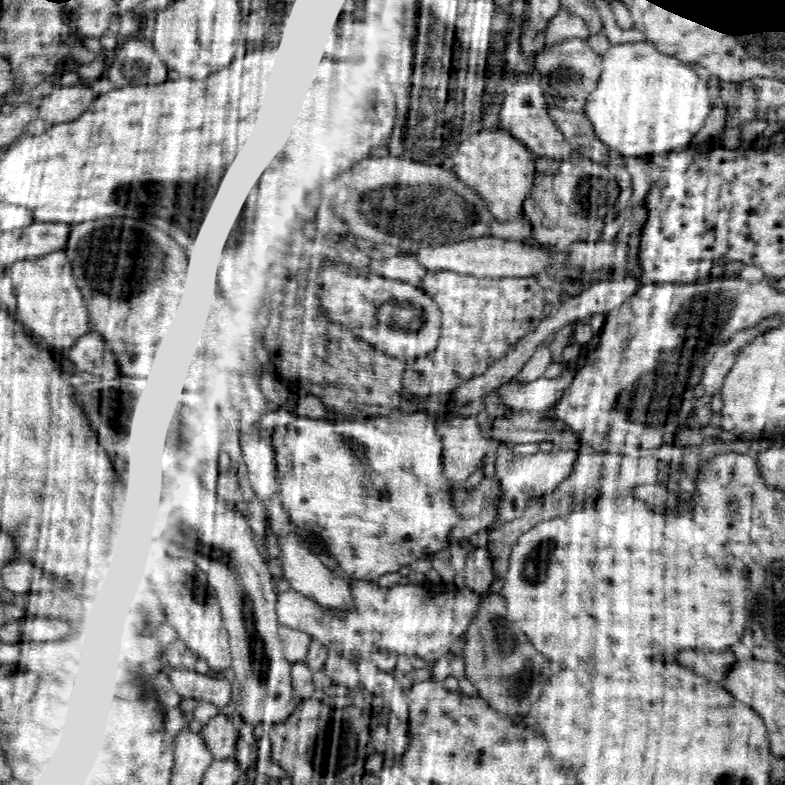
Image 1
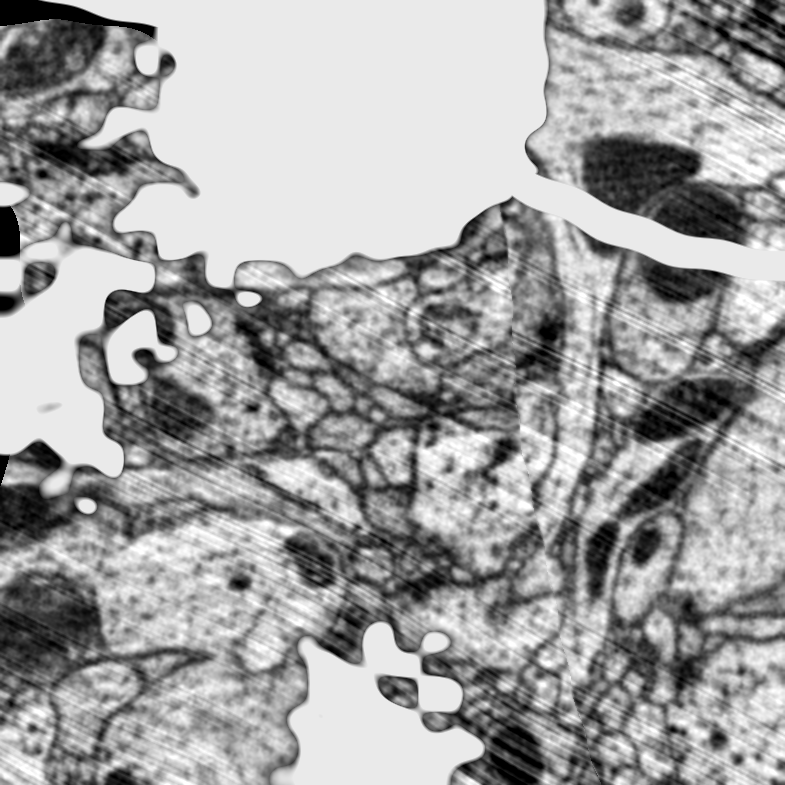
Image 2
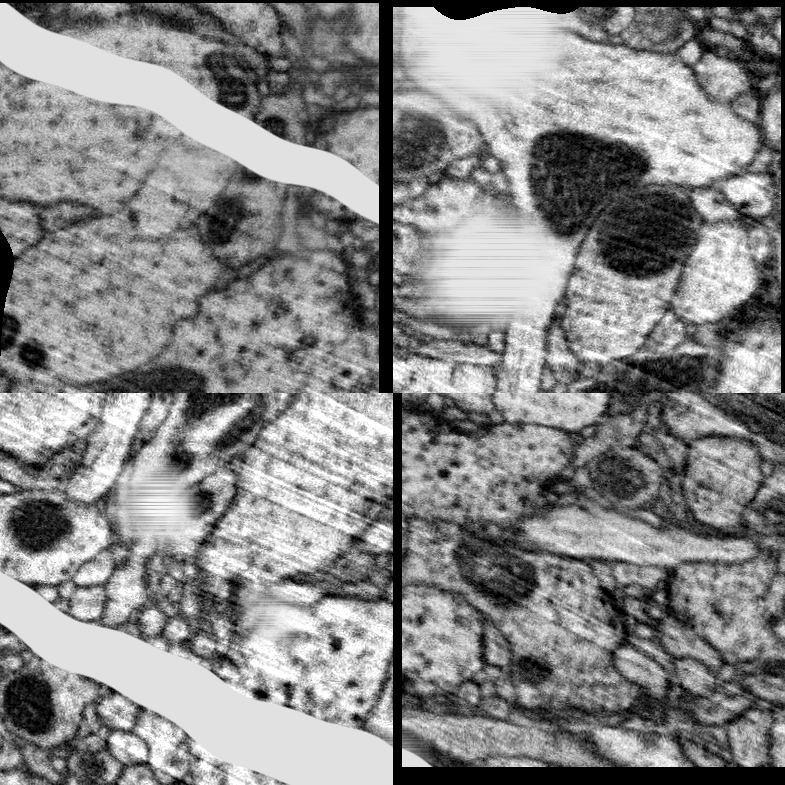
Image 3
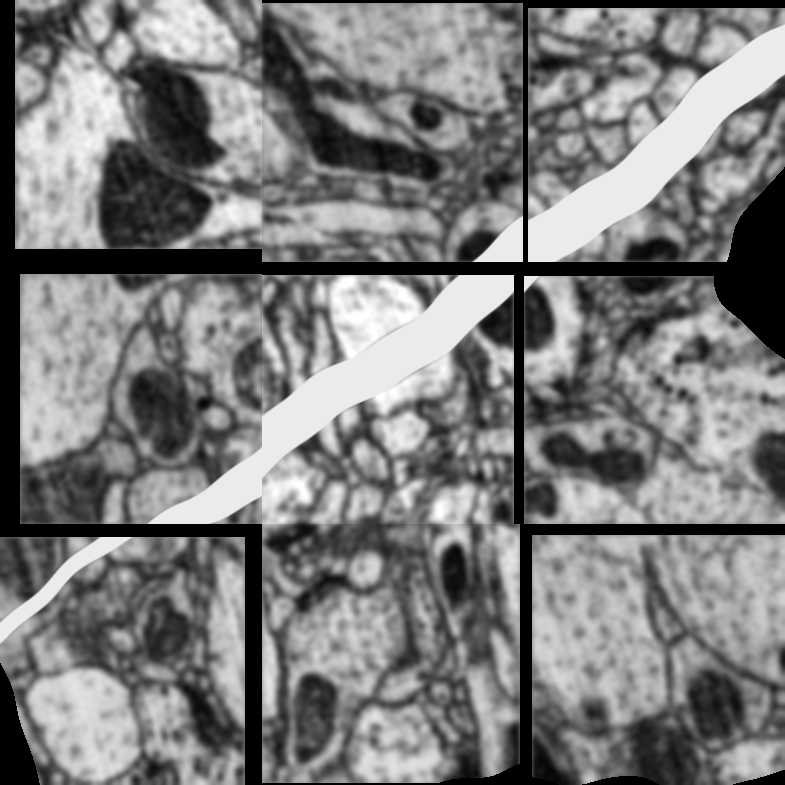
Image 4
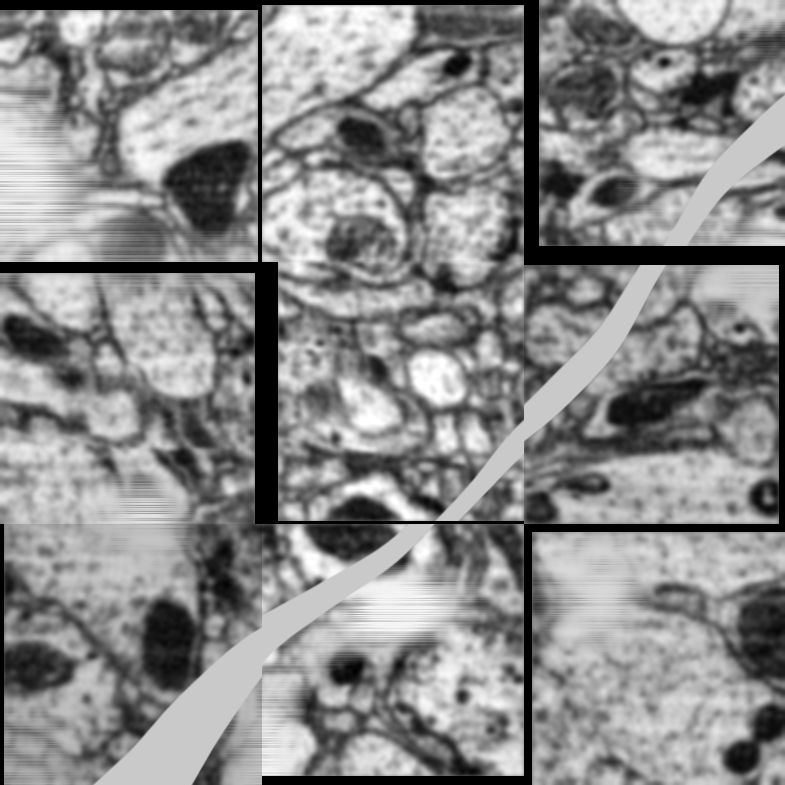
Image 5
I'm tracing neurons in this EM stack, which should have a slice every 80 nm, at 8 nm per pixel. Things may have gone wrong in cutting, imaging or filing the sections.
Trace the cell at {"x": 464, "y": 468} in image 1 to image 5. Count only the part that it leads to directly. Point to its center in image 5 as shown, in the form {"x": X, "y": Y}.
{"x": 436, "y": 378}

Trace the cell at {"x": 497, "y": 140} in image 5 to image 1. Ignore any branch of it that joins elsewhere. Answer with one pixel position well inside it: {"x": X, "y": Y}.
{"x": 499, "y": 168}

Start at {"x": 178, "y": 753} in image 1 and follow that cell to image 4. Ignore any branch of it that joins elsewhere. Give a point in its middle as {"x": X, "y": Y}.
{"x": 634, "y": 75}

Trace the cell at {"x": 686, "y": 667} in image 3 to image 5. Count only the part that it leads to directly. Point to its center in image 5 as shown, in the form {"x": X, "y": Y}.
{"x": 488, "y": 350}

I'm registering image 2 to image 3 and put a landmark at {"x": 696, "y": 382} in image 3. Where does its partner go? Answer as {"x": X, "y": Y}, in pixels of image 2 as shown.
{"x": 750, "y": 401}

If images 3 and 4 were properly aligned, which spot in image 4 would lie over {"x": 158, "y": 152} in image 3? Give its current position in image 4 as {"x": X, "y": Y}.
{"x": 582, "y": 547}

